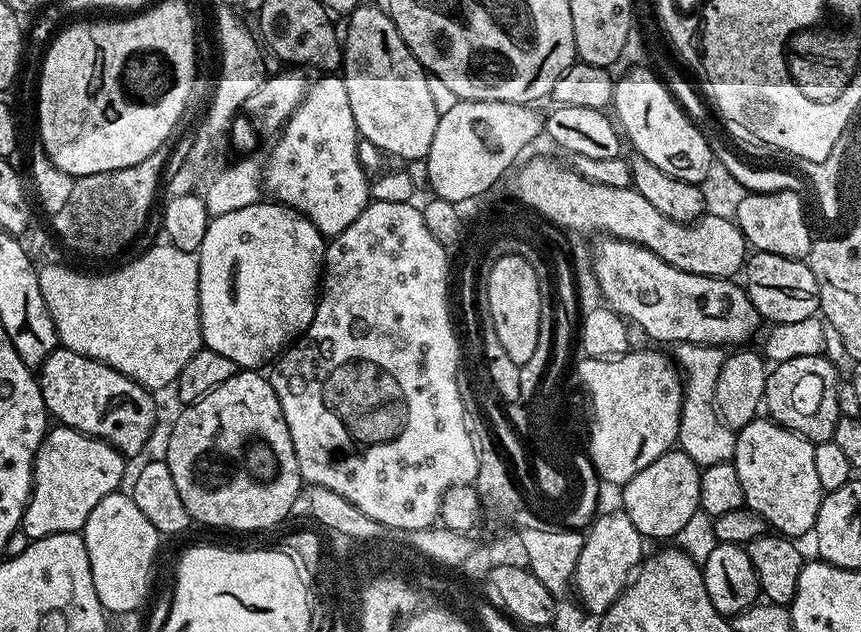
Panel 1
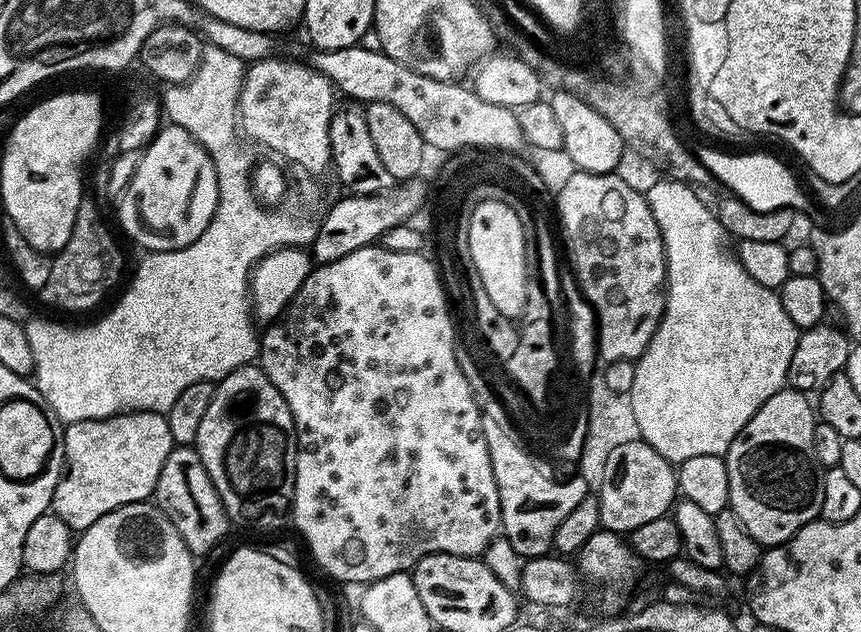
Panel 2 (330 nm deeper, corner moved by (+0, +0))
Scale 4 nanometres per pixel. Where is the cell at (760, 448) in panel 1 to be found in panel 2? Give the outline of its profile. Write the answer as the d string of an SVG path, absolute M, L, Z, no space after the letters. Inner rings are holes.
M785 386L766 398L754 418L750 418L750 422L746 422L743 430L736 435L726 453L730 474L729 505L761 546L787 544L799 528L817 519L822 510L825 469L818 462L818 454L814 454L814 426L818 423L818 416L813 401L811 404L807 398L803 391L791 386Z

